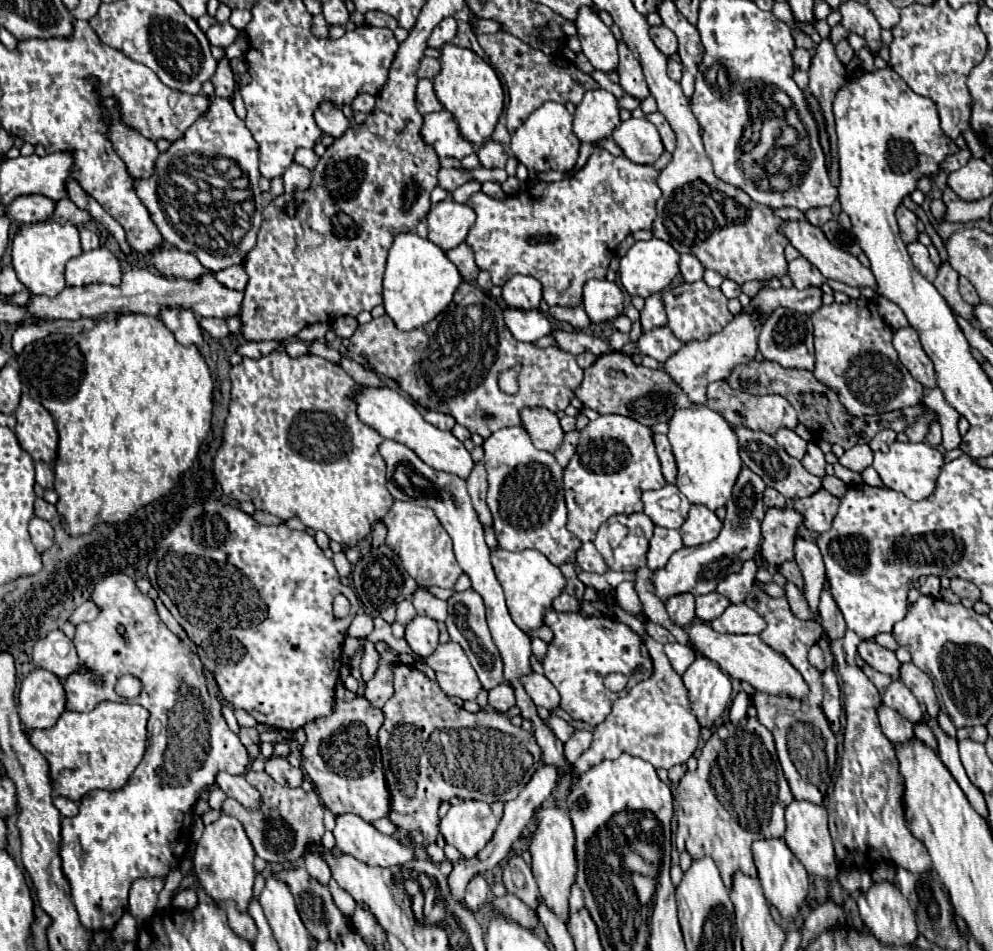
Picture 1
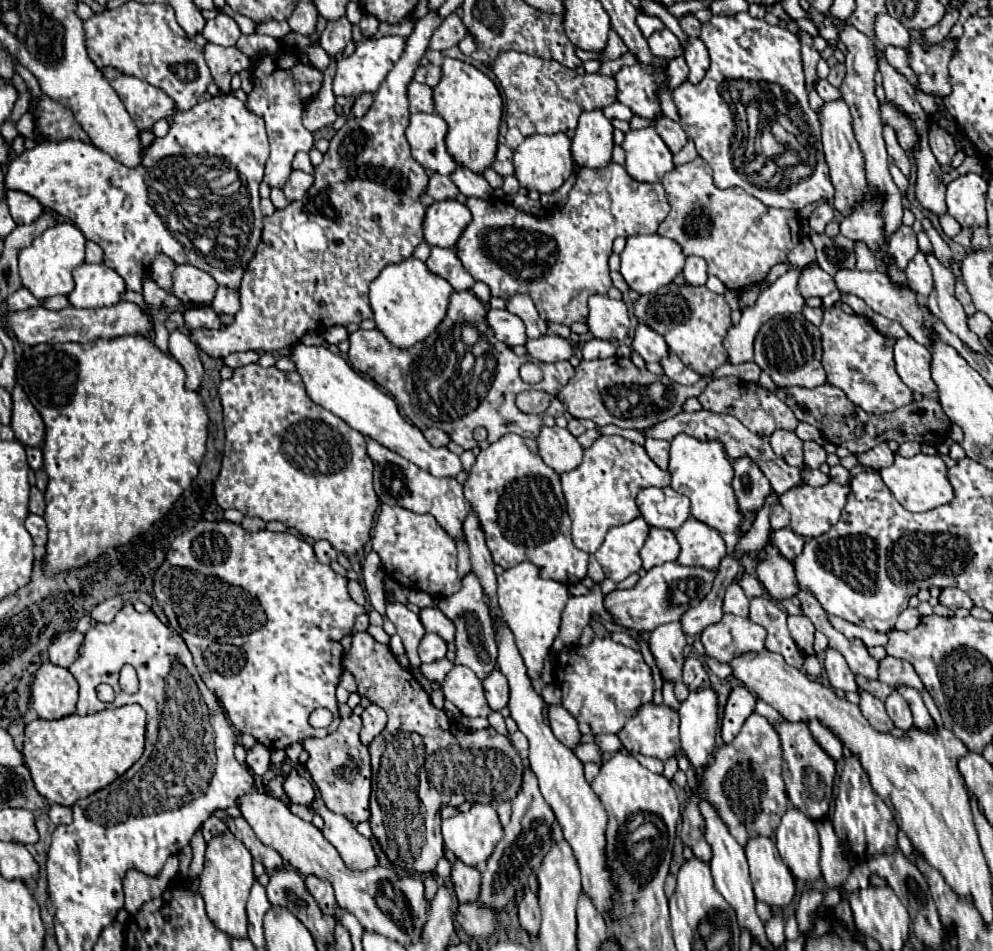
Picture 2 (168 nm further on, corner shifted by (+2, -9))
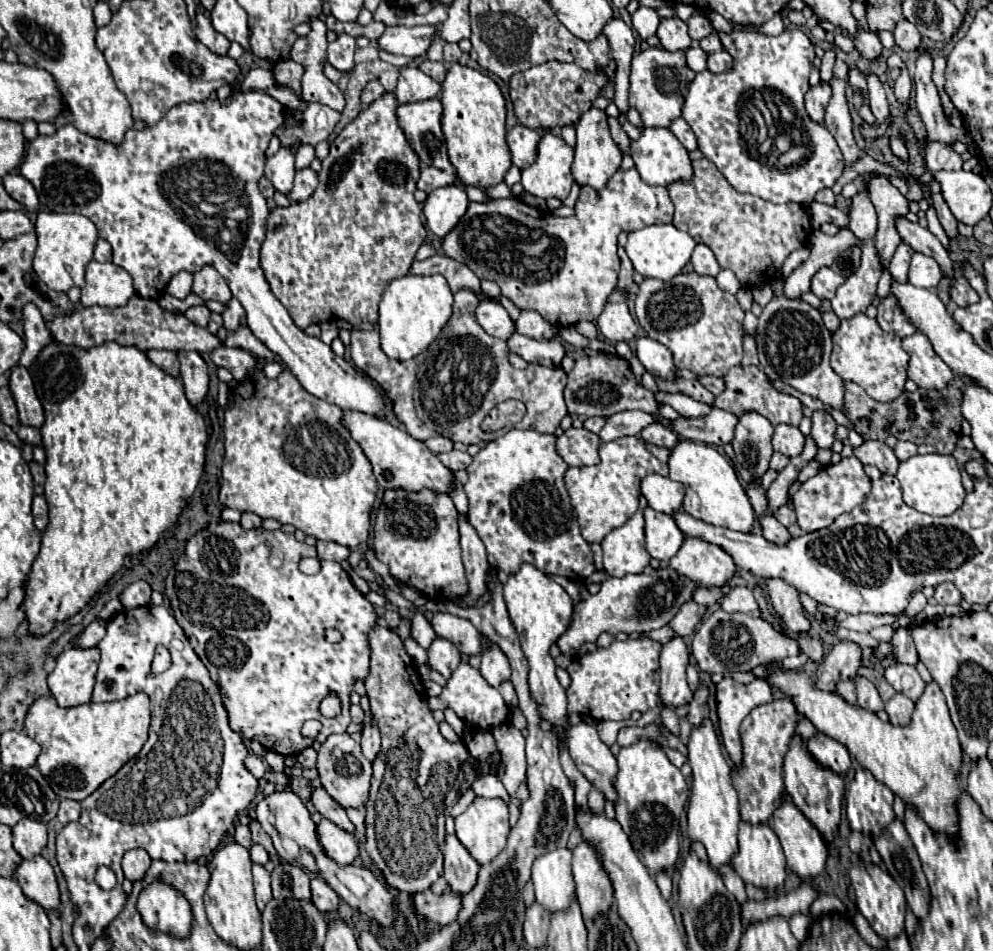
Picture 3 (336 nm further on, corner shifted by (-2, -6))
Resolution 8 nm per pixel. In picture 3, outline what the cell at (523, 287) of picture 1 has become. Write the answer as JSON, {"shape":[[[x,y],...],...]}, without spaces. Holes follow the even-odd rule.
{"shape":[[[522,311],[516,321],[516,331],[530,339],[552,339],[558,333],[556,325],[544,321],[544,317],[536,311]]]}

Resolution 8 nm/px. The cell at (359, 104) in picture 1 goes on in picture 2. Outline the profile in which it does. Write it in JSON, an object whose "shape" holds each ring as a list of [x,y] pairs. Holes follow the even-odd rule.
{"shape":[[[362,94],[354,100],[354,106],[352,106],[352,114],[356,118],[362,118],[368,110],[370,110],[370,104],[372,104],[372,94]]]}

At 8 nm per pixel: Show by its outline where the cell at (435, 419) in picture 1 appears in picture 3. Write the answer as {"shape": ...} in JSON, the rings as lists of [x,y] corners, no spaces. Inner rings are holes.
{"shape":[[[436,435],[436,437],[430,437],[424,441],[428,445],[428,449],[432,453],[448,453],[452,451],[452,441],[448,437],[442,437],[442,435]]]}

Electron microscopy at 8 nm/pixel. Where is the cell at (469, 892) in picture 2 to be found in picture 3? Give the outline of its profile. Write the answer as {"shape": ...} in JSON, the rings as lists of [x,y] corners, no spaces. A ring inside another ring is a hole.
{"shape":[[[446,835],[444,847],[444,879],[452,887],[454,893],[466,893],[476,885],[476,875],[480,865],[468,853],[468,849],[458,841],[458,837]]]}

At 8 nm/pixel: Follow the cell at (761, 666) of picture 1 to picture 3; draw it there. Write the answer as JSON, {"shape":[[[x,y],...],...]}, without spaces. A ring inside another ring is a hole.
{"shape":[[[774,669],[768,677],[768,683],[778,687],[780,691],[784,691],[798,707],[800,713],[804,713],[816,727],[820,733],[826,733],[828,737],[836,739],[838,743],[842,743],[850,755],[856,757],[856,761],[866,767],[880,783],[884,783],[886,787],[890,787],[896,795],[902,797],[904,803],[914,805],[918,809],[918,813],[924,817],[924,821],[940,833],[946,833],[948,837],[956,835],[958,831],[958,817],[956,817],[956,809],[954,809],[954,801],[960,795],[960,785],[958,785],[958,769],[962,763],[962,749],[958,743],[958,735],[956,735],[956,727],[950,719],[948,713],[948,705],[946,705],[946,697],[942,693],[942,689],[938,689],[936,681],[926,683],[922,697],[916,701],[916,709],[912,715],[912,723],[906,727],[894,727],[892,723],[882,723],[874,713],[858,707],[858,705],[850,705],[846,703],[840,695],[836,693],[826,693],[814,687],[814,681],[810,681],[810,677],[806,673],[794,673],[794,671],[786,671],[786,669]]]}

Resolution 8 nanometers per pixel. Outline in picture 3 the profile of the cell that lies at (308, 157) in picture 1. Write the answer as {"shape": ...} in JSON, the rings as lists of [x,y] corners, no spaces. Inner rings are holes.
{"shape":[[[302,145],[302,147],[296,151],[296,169],[306,169],[306,167],[310,167],[312,159],[314,159],[314,147]]]}

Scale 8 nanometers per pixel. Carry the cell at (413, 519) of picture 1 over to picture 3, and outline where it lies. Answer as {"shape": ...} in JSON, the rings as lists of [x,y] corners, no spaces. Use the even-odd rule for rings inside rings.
{"shape":[[[386,489],[374,521],[372,543],[376,557],[402,585],[414,587],[428,597],[456,601],[468,593],[456,517],[458,511],[448,493],[434,493],[432,489],[420,489],[418,493]]]}

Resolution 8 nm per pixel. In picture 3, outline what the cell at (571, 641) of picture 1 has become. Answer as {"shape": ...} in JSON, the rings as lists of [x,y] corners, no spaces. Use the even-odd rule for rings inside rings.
{"shape":[[[628,639],[624,643],[614,641],[606,649],[596,649],[578,657],[570,667],[572,679],[568,687],[568,711],[580,715],[592,715],[596,721],[626,721],[632,711],[646,713],[660,703],[658,689],[658,657],[662,645],[652,639]]]}

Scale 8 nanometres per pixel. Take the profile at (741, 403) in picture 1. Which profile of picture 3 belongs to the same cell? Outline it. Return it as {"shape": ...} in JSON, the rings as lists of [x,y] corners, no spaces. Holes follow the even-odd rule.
{"shape":[[[736,365],[734,369],[728,371],[728,375],[724,377],[726,381],[726,389],[724,393],[720,393],[714,401],[714,407],[718,409],[724,409],[724,411],[730,411],[734,415],[742,415],[746,411],[756,411],[760,415],[764,415],[772,425],[780,425],[780,423],[786,423],[786,425],[798,425],[800,419],[804,417],[802,415],[802,401],[792,397],[792,395],[786,395],[782,391],[778,391],[772,381],[764,375],[762,369],[758,367],[744,367],[744,365]]]}

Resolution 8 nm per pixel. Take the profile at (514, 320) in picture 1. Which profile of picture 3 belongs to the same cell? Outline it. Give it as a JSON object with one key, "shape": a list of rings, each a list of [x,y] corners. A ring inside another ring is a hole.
{"shape":[[[482,299],[478,303],[478,309],[474,311],[478,325],[482,325],[482,329],[486,333],[490,333],[492,337],[498,339],[508,339],[514,333],[514,321],[510,319],[508,311],[494,301],[486,301]]]}

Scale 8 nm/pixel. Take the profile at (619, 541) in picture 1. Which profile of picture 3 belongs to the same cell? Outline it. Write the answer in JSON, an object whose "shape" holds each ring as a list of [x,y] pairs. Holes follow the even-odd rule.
{"shape":[[[642,495],[639,499],[638,511],[632,519],[608,533],[602,539],[604,549],[604,571],[610,577],[624,577],[628,573],[642,573],[650,563],[650,555],[644,547],[644,517],[642,511],[648,503]]]}

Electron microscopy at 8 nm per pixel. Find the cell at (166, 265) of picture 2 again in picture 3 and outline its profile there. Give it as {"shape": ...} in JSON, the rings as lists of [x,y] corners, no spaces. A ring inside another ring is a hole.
{"shape":[[[180,271],[170,279],[170,285],[166,289],[166,293],[174,295],[176,299],[184,299],[192,293],[192,275],[188,271]]]}

